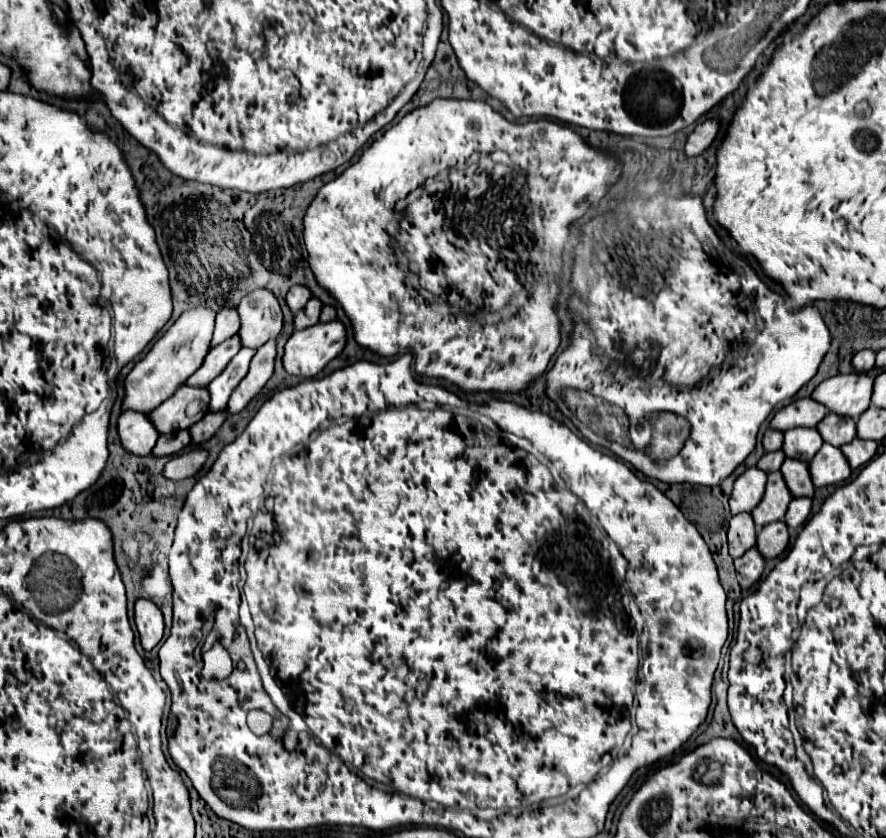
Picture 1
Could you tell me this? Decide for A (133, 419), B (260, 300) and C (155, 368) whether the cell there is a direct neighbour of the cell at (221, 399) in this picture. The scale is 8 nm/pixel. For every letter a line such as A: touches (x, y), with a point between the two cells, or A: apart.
A: apart
B: touches (248, 348)
C: apart

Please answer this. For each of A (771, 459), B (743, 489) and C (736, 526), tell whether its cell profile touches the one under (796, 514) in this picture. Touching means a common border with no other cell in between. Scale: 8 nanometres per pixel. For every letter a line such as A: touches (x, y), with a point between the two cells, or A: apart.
A: apart
B: apart
C: apart

